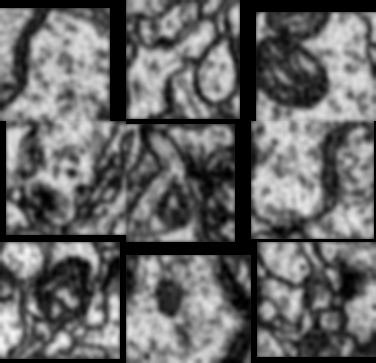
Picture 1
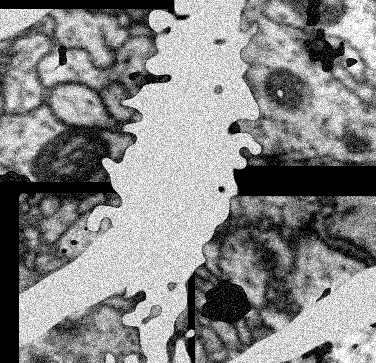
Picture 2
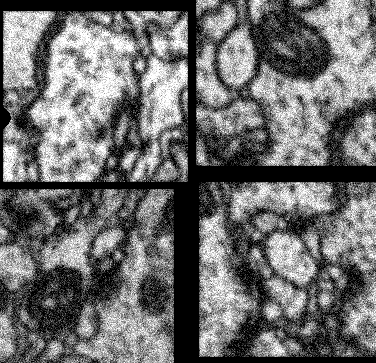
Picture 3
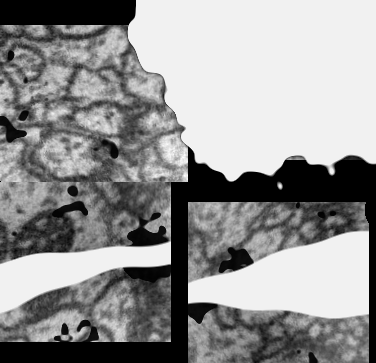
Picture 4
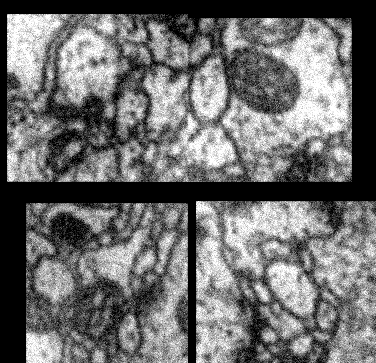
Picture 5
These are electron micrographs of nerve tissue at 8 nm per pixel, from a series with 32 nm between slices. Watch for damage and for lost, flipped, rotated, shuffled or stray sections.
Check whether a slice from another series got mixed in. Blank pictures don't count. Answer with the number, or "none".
none

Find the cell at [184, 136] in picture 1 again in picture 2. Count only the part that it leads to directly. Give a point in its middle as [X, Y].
[21, 91]

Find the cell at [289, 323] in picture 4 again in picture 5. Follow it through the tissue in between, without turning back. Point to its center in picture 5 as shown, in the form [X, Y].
[287, 326]

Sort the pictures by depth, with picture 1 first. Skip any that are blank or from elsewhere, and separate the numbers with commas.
1, 3, 2, 5, 4

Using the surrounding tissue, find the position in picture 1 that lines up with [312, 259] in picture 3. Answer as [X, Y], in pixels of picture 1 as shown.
[307, 260]

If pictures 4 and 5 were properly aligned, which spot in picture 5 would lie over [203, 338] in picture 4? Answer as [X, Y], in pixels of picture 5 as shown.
[249, 226]

